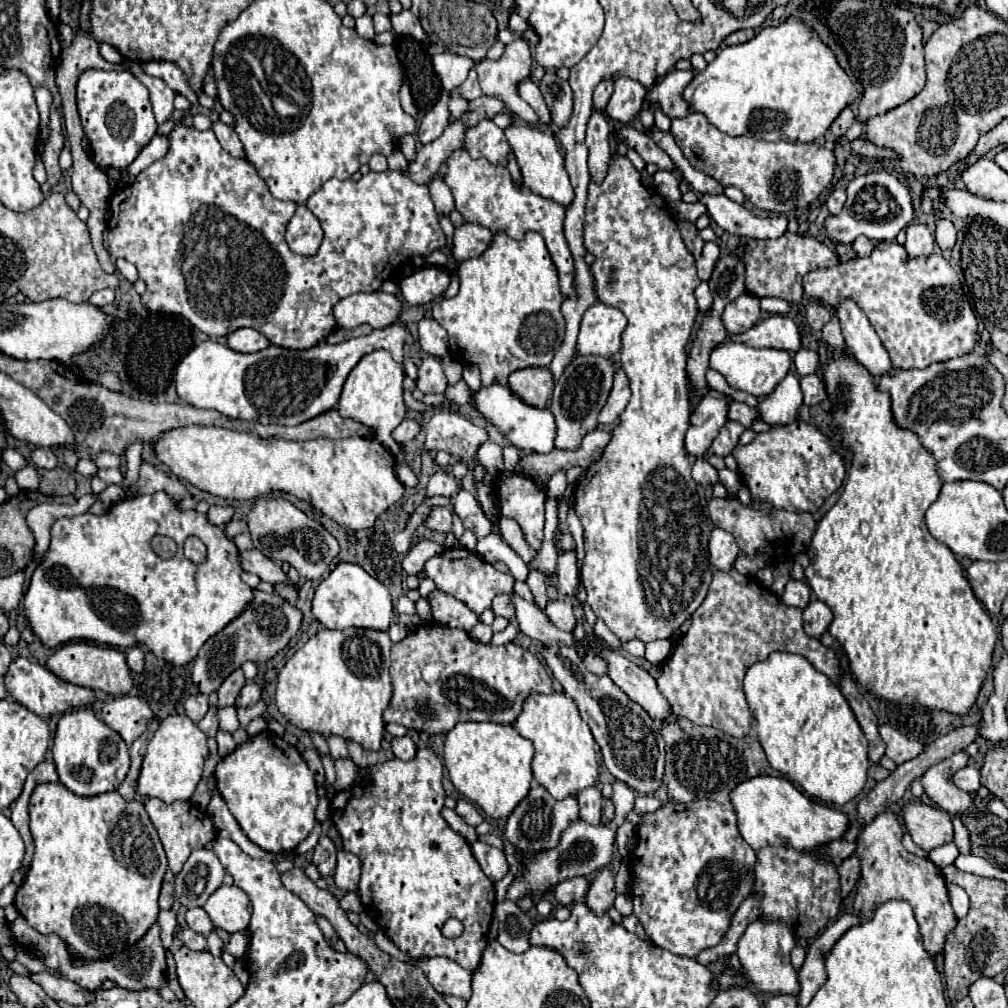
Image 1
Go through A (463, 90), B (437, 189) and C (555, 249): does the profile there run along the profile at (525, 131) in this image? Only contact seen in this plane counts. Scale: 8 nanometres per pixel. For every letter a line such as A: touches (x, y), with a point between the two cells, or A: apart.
A: apart
B: apart
C: touches (541, 195)

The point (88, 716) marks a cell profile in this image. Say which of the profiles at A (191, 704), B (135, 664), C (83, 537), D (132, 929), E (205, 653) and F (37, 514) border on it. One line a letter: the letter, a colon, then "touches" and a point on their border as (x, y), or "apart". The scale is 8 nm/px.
A: apart
B: apart
C: apart
D: touches (81, 795)
E: apart
F: apart

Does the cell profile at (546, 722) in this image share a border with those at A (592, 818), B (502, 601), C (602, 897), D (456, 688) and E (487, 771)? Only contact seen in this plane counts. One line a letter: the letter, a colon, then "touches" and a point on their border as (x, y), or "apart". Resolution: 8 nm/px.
A: touches (586, 787)
B: apart
C: apart
D: touches (527, 699)
E: touches (533, 749)

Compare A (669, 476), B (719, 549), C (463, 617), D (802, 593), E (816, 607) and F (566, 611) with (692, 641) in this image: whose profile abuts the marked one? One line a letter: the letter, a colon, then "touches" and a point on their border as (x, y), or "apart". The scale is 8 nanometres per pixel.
A: touches (706, 594)
B: touches (722, 570)
C: apart
D: touches (789, 605)
E: touches (803, 628)
F: apart

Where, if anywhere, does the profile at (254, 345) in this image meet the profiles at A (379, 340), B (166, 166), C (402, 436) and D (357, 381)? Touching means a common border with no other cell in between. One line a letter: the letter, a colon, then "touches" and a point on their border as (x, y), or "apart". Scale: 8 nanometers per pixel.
A: touches (245, 353)
B: touches (253, 329)
C: apart
D: apart

